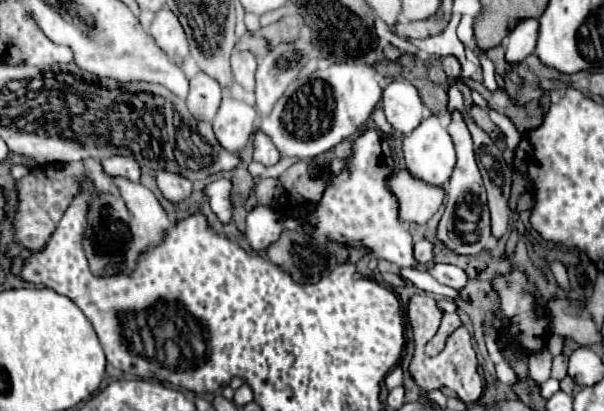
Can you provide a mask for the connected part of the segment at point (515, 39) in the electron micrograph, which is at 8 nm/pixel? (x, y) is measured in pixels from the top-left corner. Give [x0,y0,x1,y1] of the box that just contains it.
[506,20,538,64]

